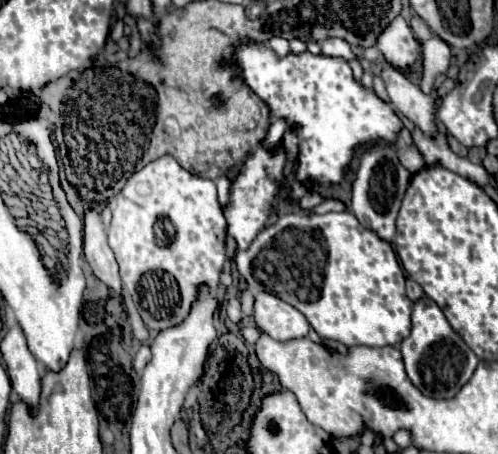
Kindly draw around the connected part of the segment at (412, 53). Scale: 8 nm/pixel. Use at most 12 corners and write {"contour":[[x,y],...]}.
{"contour":[[401,15],[381,31],[377,47],[407,71],[415,65],[417,41]]}

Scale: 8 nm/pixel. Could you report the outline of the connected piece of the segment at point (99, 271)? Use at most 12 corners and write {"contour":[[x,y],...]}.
{"contour":[[97,211],[83,217],[85,259],[117,295],[119,265]]}

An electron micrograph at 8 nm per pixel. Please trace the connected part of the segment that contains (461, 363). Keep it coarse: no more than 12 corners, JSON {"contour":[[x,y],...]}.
{"contour":[[427,297],[399,349],[411,383],[453,399],[479,359]]}

